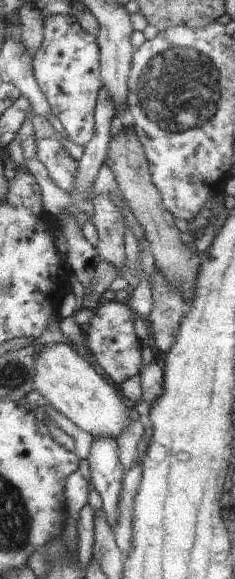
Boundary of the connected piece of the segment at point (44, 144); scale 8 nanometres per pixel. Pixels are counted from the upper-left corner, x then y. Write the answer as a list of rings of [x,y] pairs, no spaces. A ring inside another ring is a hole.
[[[53,137],[36,139],[35,158],[45,165],[53,182],[62,191],[70,193],[80,166],[78,161],[63,149],[61,141]]]

